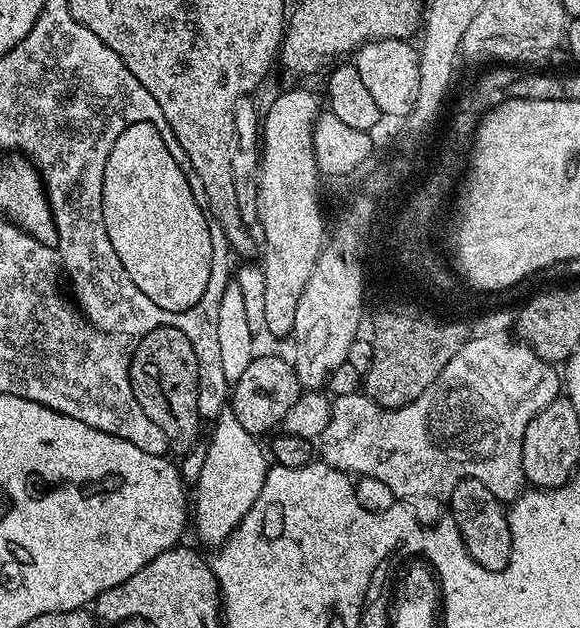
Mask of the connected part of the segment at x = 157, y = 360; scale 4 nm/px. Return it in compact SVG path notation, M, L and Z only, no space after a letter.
M166 326L152 328L151 332L141 340L137 352L132 358L131 385L133 386L133 394L137 398L141 410L145 410L145 414L149 414L149 422L153 422L160 428L161 434L165 434L167 447L172 453L187 453L194 444L201 440L201 434L199 434L199 423L201 423L199 414L199 374L197 354L193 350L187 335L176 328Z

